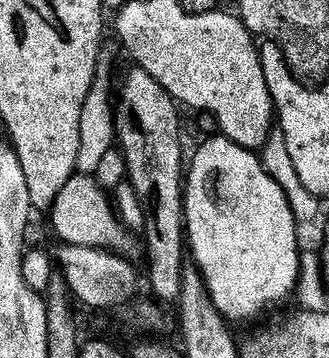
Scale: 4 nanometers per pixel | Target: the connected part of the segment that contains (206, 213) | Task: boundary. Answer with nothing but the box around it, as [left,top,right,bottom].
[184,134,301,321]

